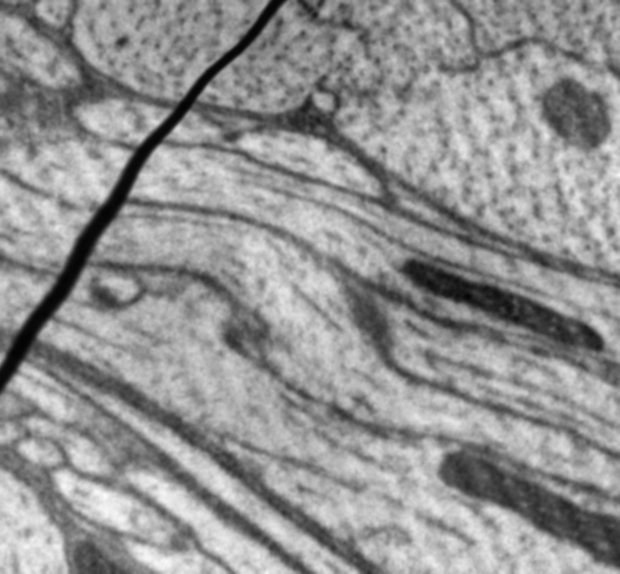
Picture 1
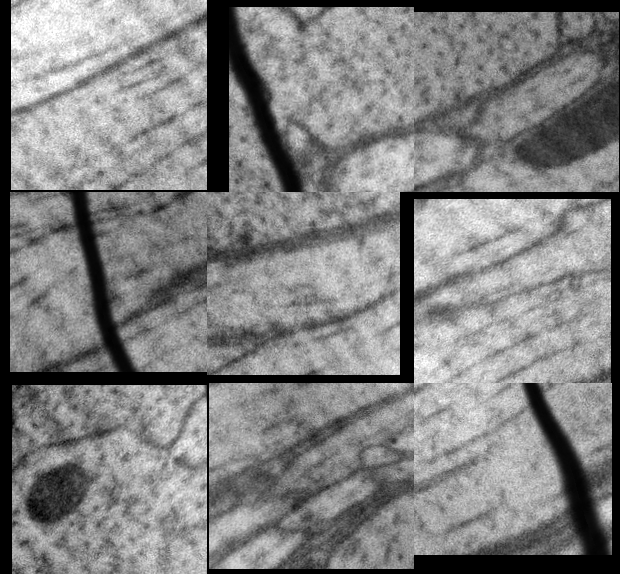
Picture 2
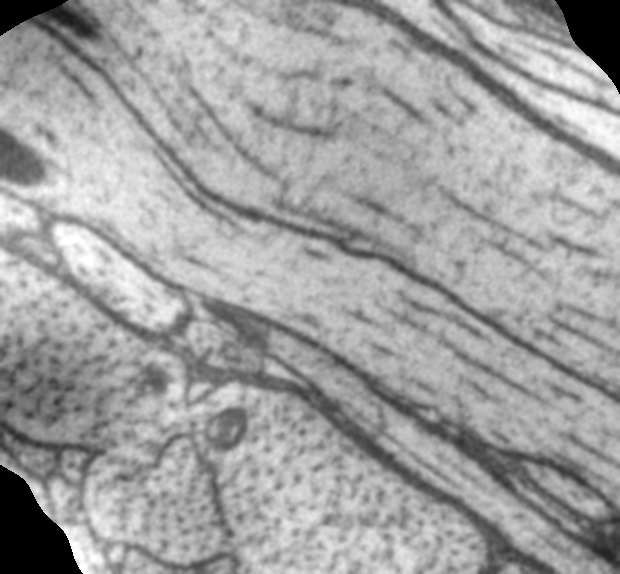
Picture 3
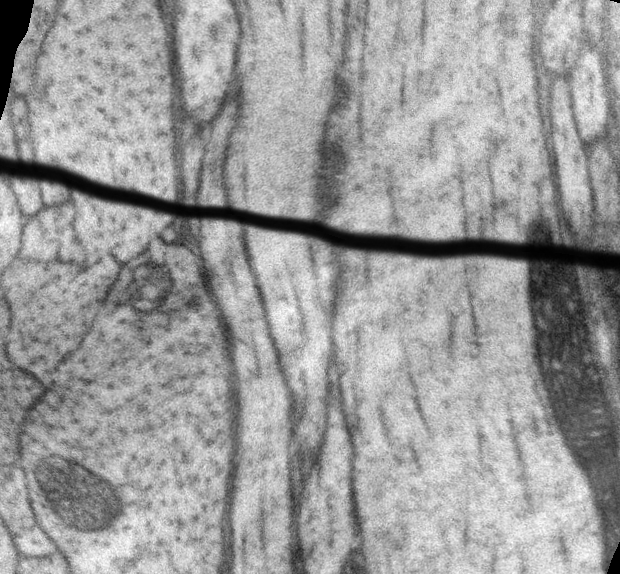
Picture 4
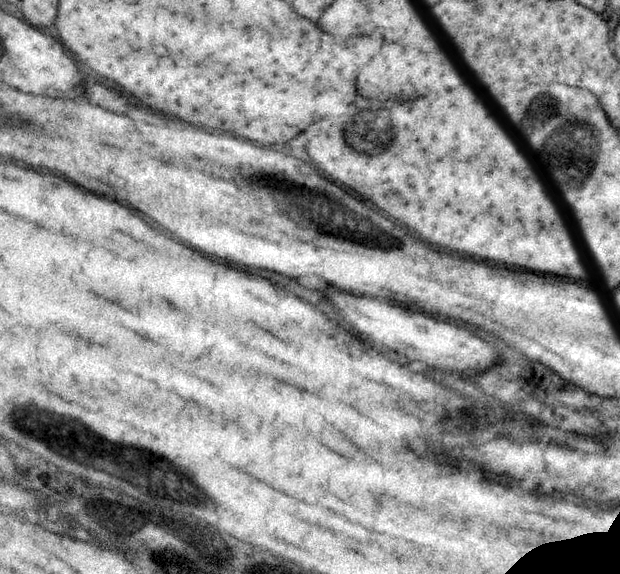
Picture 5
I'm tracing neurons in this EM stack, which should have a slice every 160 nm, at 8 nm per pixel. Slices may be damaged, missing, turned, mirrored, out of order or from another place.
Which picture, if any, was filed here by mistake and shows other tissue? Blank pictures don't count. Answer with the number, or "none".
none

